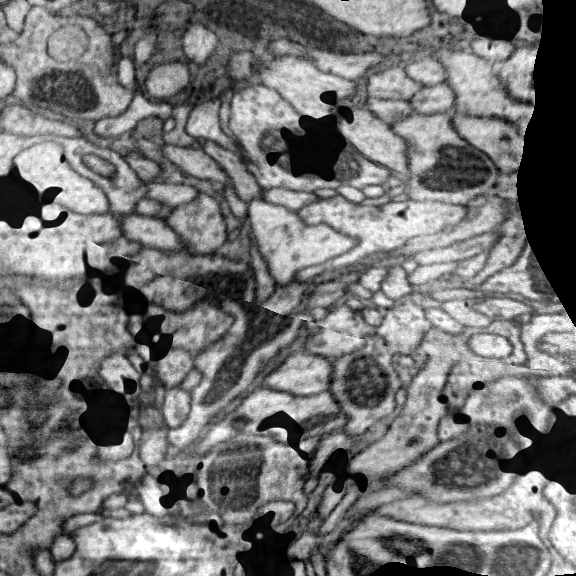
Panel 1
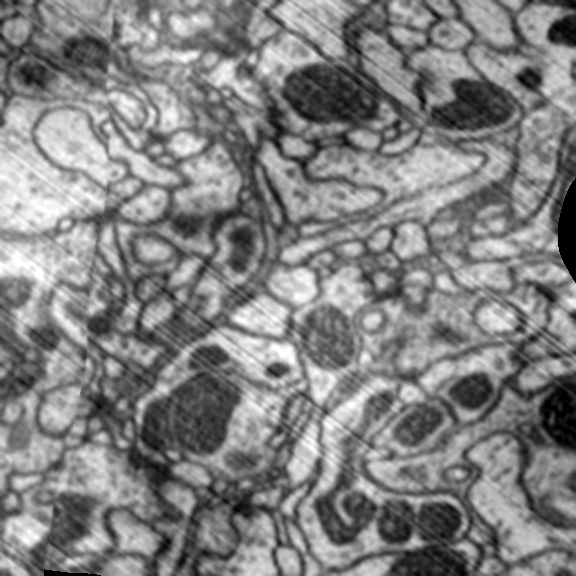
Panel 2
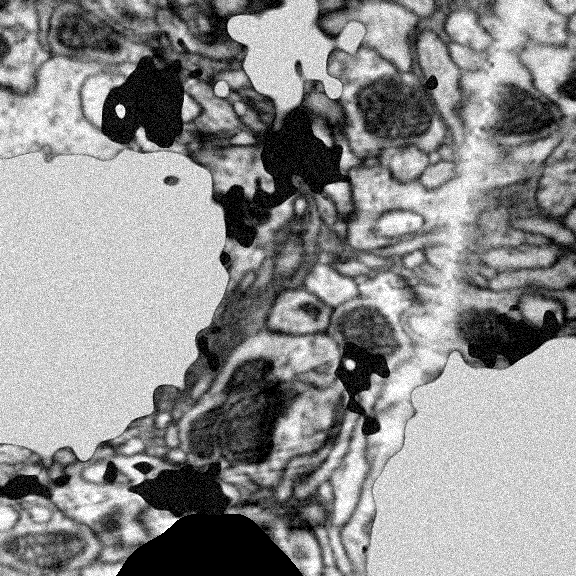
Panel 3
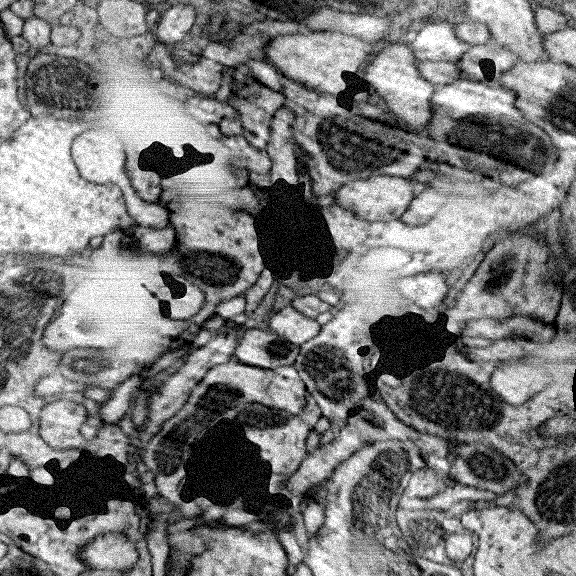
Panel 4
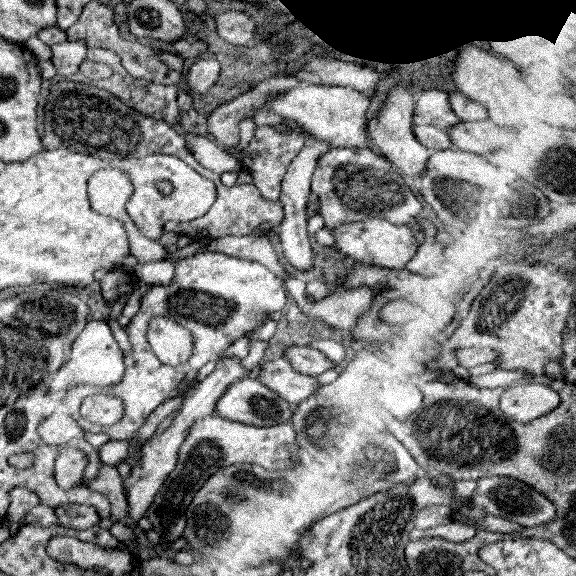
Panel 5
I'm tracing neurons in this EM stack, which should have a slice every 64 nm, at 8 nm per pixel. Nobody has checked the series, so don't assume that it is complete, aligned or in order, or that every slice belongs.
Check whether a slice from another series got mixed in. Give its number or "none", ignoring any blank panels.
none

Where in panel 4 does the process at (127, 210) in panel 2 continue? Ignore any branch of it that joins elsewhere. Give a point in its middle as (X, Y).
(158, 241)

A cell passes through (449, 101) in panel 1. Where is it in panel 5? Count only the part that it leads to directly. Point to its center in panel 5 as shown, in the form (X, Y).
(480, 138)

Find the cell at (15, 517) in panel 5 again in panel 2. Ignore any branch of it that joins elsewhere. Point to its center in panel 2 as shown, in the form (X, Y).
(21, 483)

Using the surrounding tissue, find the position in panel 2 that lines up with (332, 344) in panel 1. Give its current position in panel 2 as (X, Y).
(298, 293)

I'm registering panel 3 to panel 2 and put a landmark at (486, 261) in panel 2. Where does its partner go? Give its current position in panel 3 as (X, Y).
(522, 267)

